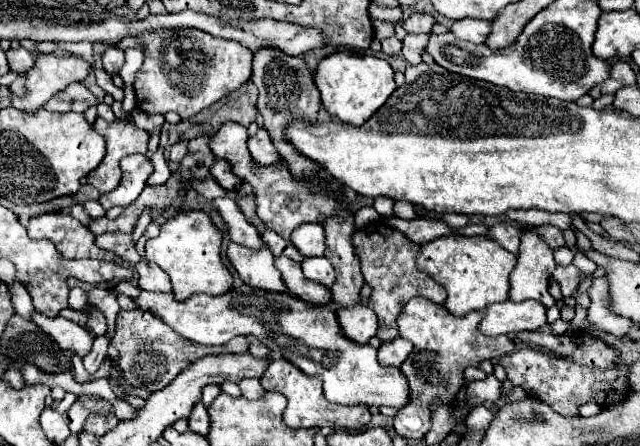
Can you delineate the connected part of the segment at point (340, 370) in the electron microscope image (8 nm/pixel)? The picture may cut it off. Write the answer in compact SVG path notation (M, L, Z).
M243 285L239 289L231 289L223 295L193 295L187 301L179 303L175 301L175 297L171 293L153 293L153 291L141 291L141 295L137 299L133 299L137 309L141 311L149 311L155 317L163 319L169 327L173 327L181 337L201 343L201 345L225 345L227 341L231 341L233 337L239 335L255 335L257 339L261 339L273 353L279 353L281 357L285 357L289 363L293 363L295 367L299 367L305 375L311 377L321 377L323 381L323 391L325 397L331 403L341 403L341 405L389 405L389 407L403 407L407 405L409 399L409 385L405 375L397 369L397 367L383 367L377 363L377 349L369 343L359 345L351 339L347 339L341 333L341 325L339 319L333 311L333 305L313 305L307 303L299 297L295 297L293 293L271 293L271 291L263 291L263 289L255 289L249 285Z

